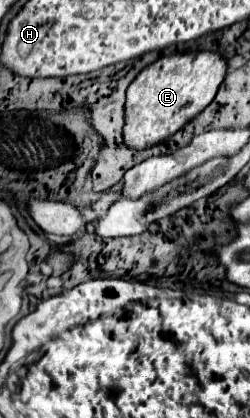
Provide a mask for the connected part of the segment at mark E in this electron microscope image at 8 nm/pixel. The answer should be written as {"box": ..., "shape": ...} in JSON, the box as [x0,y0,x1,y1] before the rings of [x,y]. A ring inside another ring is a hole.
{"box":[124,50,226,150],"shape":[[[210,50],[162,56],[160,60],[144,68],[144,72],[140,72],[126,90],[124,104],[126,146],[130,146],[132,150],[146,150],[168,140],[212,102],[224,76],[226,76],[224,60],[220,58],[220,54]]]}

